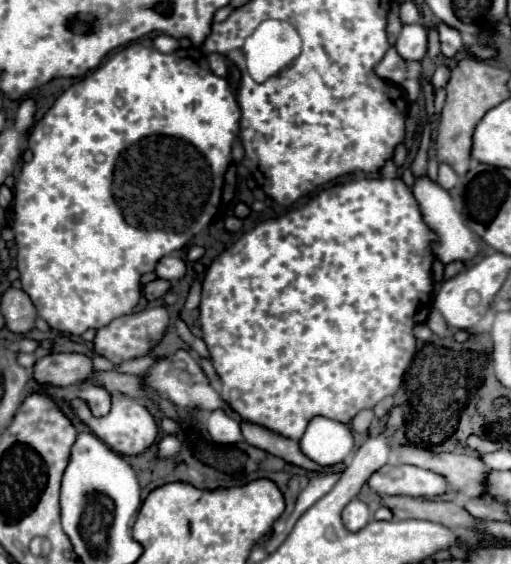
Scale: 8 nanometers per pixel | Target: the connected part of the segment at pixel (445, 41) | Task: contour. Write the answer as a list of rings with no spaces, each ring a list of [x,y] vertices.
[[[446,23],[438,25],[440,31],[440,43],[442,43],[442,53],[446,57],[454,57],[462,47],[464,47],[464,39],[460,35],[460,31],[452,31],[452,27],[448,27]]]

